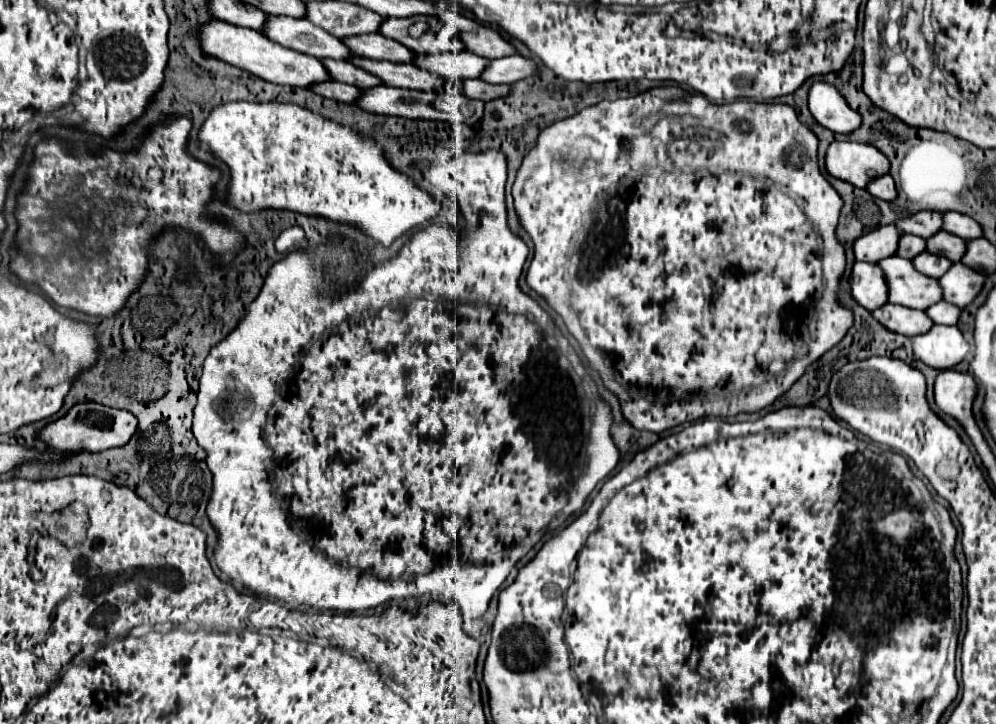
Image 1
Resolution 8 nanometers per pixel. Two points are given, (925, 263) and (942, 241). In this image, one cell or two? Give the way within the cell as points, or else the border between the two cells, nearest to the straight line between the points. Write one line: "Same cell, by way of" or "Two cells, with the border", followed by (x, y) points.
Two cells, with the border (926, 251), (931, 254), (943, 255), (945, 258), (947, 258), (947, 260), (950, 260), (952, 263)

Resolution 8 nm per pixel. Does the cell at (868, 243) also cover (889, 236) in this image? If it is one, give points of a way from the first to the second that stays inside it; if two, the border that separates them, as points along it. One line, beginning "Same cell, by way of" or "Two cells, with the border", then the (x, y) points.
Same cell, by way of (878, 242)

